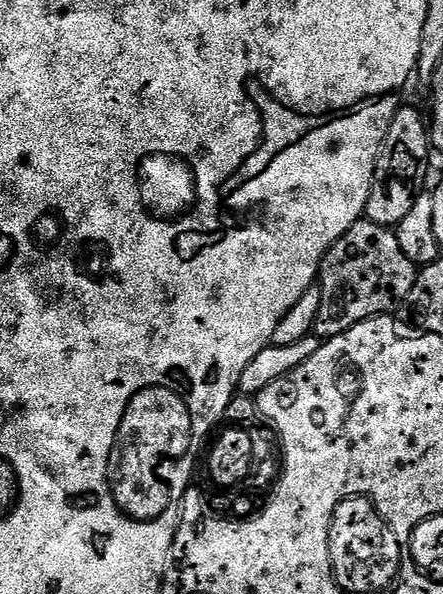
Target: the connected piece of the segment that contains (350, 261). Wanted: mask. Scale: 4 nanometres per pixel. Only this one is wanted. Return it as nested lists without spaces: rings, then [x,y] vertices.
[[[366,218],[357,220],[355,226],[351,226],[343,238],[336,240],[321,260],[320,312],[313,332],[321,338],[338,336],[373,316],[396,313],[396,308],[408,301],[418,271],[418,265],[403,254],[392,227],[377,225]]]

